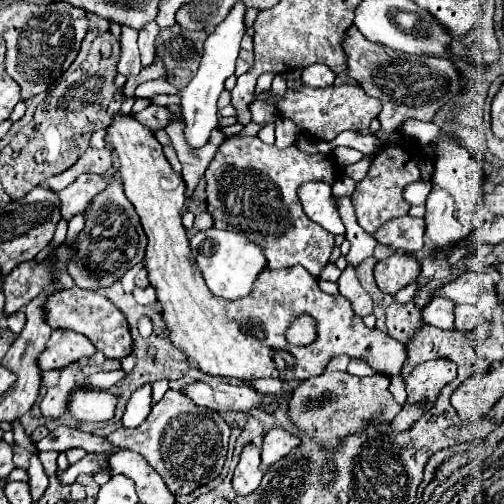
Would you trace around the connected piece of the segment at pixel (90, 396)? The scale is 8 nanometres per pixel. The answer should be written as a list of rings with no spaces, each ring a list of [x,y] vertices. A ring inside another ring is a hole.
[[[76,389],[68,405],[70,415],[78,421],[110,421],[114,417],[116,397],[108,391]]]

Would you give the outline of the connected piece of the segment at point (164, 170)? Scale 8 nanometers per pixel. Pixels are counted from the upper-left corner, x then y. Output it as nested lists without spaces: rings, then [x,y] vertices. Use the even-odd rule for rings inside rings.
[[[116,113],[112,117],[110,127],[106,129],[106,145],[116,153],[118,157],[118,175],[124,183],[124,193],[136,207],[136,213],[142,221],[144,233],[148,237],[146,247],[146,269],[150,271],[150,283],[156,287],[158,301],[164,307],[164,319],[172,331],[172,341],[176,347],[180,347],[196,367],[200,367],[204,373],[210,375],[222,375],[222,377],[236,377],[242,381],[250,379],[264,379],[264,377],[276,377],[282,381],[306,381],[310,377],[322,375],[328,361],[336,355],[350,355],[356,359],[366,361],[376,373],[394,377],[400,373],[400,367],[404,363],[404,345],[390,335],[374,329],[368,329],[362,319],[354,313],[350,301],[346,301],[342,295],[332,297],[324,293],[318,287],[318,279],[304,271],[304,267],[292,267],[292,269],[264,269],[252,287],[252,295],[242,299],[224,299],[216,297],[204,283],[202,273],[190,253],[190,241],[188,231],[182,225],[182,209],[186,205],[186,185],[180,173],[172,169],[168,159],[164,157],[162,145],[158,143],[154,131],[146,125],[142,125],[132,115]],[[300,315],[310,315],[316,323],[316,341],[310,345],[294,347],[286,339],[286,331],[292,325],[292,321]]]

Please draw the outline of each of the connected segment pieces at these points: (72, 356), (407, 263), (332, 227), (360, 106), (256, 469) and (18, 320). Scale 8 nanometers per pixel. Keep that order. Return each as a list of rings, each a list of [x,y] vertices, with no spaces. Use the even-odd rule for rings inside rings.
[[[54,329],[44,355],[40,355],[40,369],[42,371],[64,369],[82,357],[92,357],[94,353],[96,347],[88,337],[78,335],[76,331]]]
[[[396,251],[390,257],[382,259],[374,267],[374,279],[376,285],[390,295],[396,295],[402,287],[416,281],[420,275],[420,263],[414,253]]]
[[[308,183],[300,187],[300,201],[304,203],[304,211],[326,231],[334,235],[342,235],[346,231],[332,195],[332,187],[326,183]]]
[[[342,85],[342,87],[326,87],[326,89],[312,89],[302,87],[300,91],[286,91],[284,101],[278,105],[278,111],[282,117],[292,119],[304,133],[322,139],[332,141],[342,131],[364,131],[370,127],[370,121],[376,117],[376,113],[382,111],[380,99],[368,97],[360,85]]]
[[[248,443],[242,449],[240,461],[236,465],[232,485],[238,495],[250,495],[258,489],[262,481],[262,469],[260,469],[260,449],[252,443]]]
[[[17,311],[7,317],[8,328],[15,334],[20,334],[24,324],[26,322],[26,316],[23,311]]]

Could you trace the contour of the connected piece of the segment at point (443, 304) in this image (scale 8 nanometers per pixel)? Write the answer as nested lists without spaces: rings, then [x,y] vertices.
[[[432,299],[424,309],[422,309],[422,321],[440,329],[452,329],[454,323],[454,301],[450,299]]]

